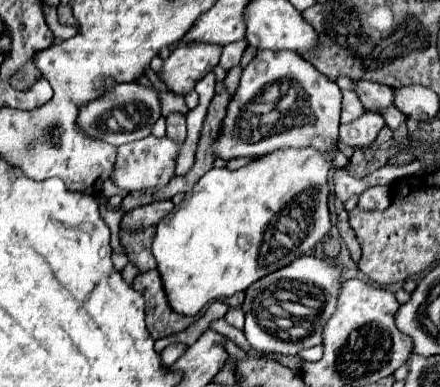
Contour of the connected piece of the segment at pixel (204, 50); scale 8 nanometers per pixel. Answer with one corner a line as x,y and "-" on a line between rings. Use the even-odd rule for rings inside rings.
178,43
178,47
166,57
162,67
162,81
180,95
194,89
206,73
218,65
222,45
216,43

